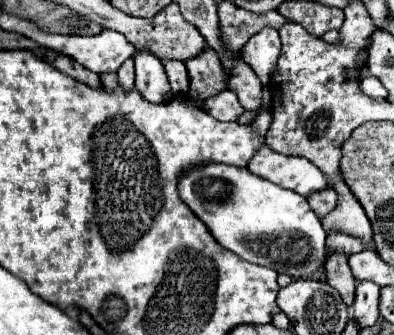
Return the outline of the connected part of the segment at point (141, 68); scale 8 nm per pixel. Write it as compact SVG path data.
M136 52L136 90L142 94L144 100L150 104L164 104L172 100L170 84L166 80L166 72L162 62L150 52Z

